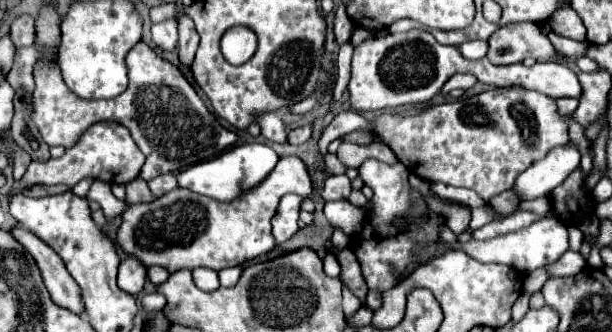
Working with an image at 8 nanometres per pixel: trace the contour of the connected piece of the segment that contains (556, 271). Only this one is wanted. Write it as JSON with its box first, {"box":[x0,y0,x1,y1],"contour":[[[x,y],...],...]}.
{"box":[545,251,587,278],"contour":[[[567,251],[557,263],[545,266],[551,278],[555,277],[567,277],[567,275],[575,275],[579,273],[583,267],[587,265],[587,261],[575,253],[575,251]]]}

